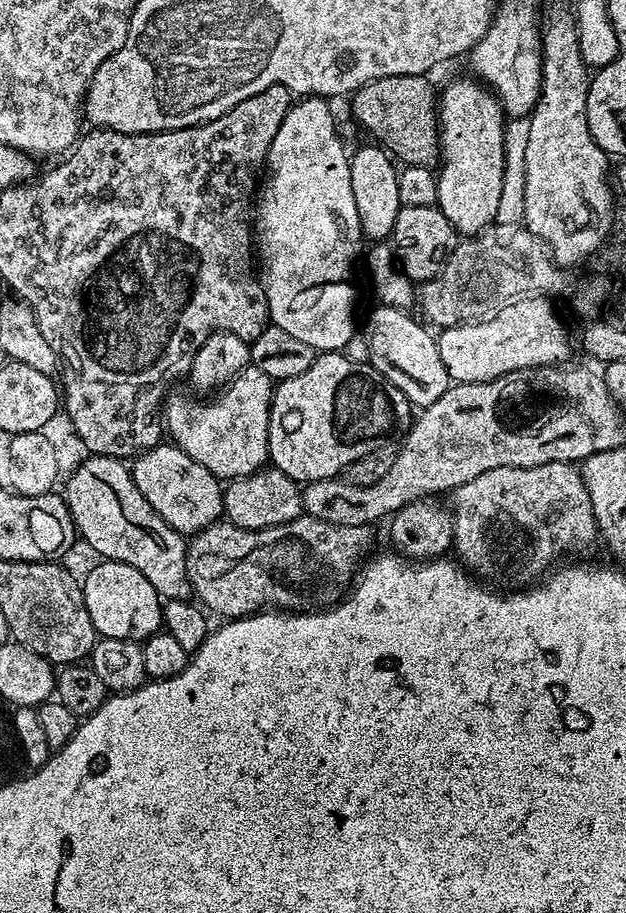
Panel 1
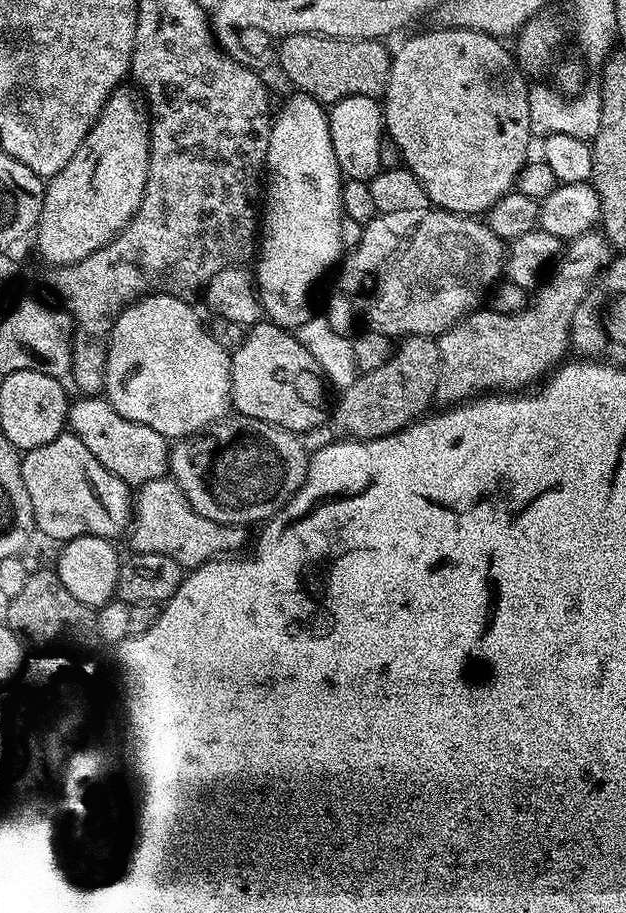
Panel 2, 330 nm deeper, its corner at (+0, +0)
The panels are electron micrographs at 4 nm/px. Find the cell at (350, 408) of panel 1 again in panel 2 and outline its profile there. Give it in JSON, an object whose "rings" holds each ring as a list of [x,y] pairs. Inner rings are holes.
{"rings":[[[261,322],[259,324],[253,324],[245,331],[244,341],[237,346],[237,348],[231,349],[230,352],[232,358],[232,403],[231,407],[235,409],[239,415],[249,416],[250,418],[258,418],[262,422],[270,422],[274,426],[286,429],[287,432],[294,432],[297,434],[303,434],[310,431],[312,428],[321,427],[326,420],[326,408],[324,412],[324,388],[326,389],[325,381],[322,379],[321,373],[316,367],[314,358],[310,358],[310,353],[306,351],[306,346],[302,346],[302,342],[298,342],[298,338],[289,329],[280,328],[277,324],[271,322]]]}

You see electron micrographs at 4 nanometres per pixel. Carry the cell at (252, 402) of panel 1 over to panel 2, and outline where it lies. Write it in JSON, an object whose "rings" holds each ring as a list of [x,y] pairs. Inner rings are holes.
{"rings":[[[164,292],[141,295],[140,299],[129,304],[122,310],[122,314],[114,322],[112,335],[108,337],[108,357],[104,367],[104,390],[103,395],[122,414],[122,418],[130,418],[130,422],[138,422],[142,426],[150,426],[150,430],[158,430],[166,438],[179,438],[191,436],[193,432],[199,432],[218,420],[229,415],[232,403],[232,358],[229,349],[218,346],[214,338],[209,334],[205,321],[200,321],[200,316],[191,308],[188,300],[179,300],[176,296],[167,296]]]}

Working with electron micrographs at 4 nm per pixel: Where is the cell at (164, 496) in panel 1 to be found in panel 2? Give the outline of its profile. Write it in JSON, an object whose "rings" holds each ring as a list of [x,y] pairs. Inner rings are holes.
{"rings":[[[81,395],[71,401],[68,410],[67,427],[82,438],[86,450],[106,466],[118,478],[122,478],[129,486],[139,486],[151,480],[163,480],[169,475],[168,457],[169,441],[158,430],[150,430],[150,426],[142,426],[138,422],[130,422],[130,418],[122,418],[118,410],[103,395]]]}

